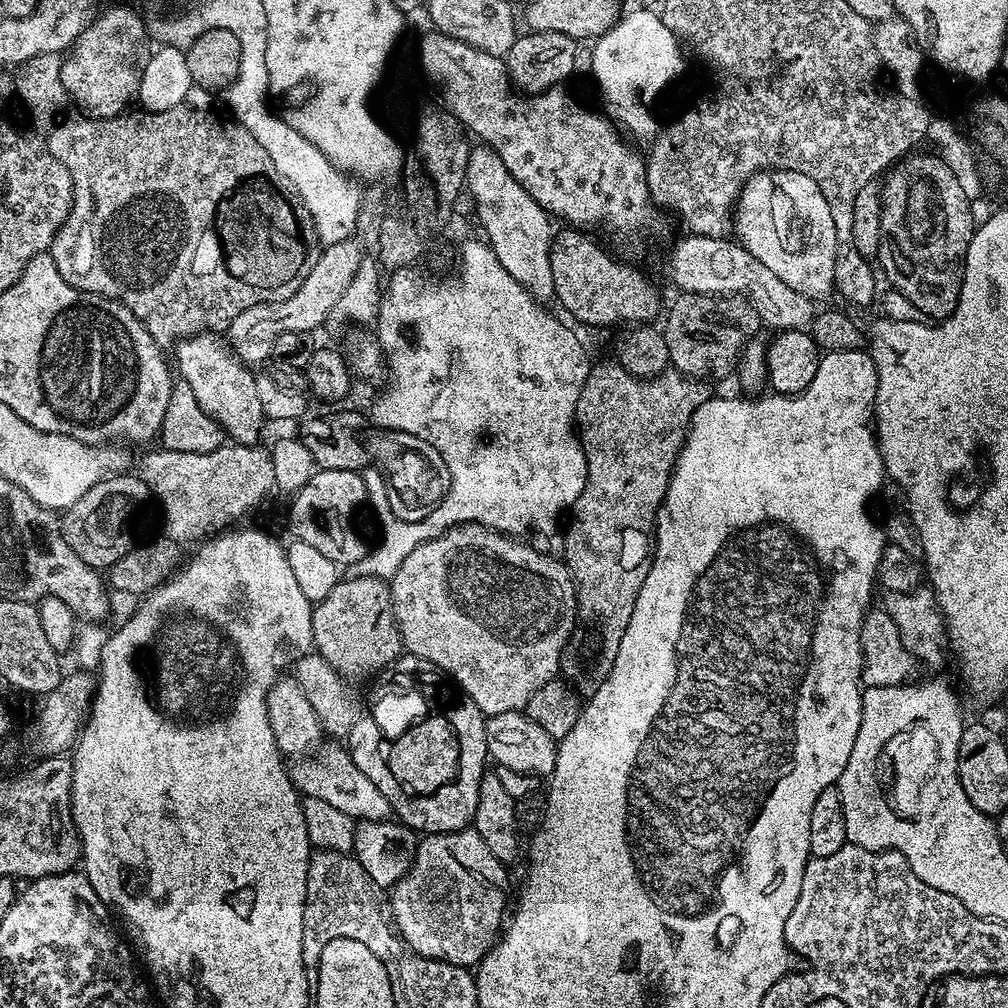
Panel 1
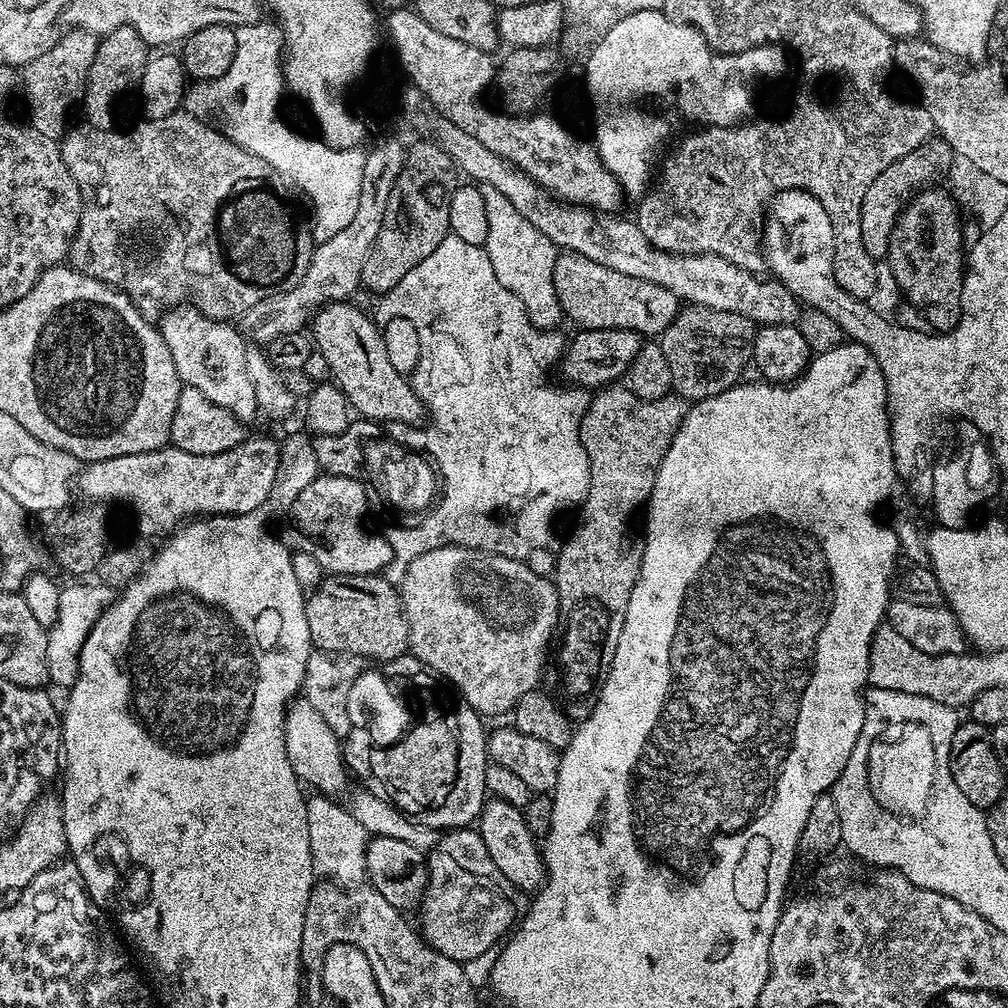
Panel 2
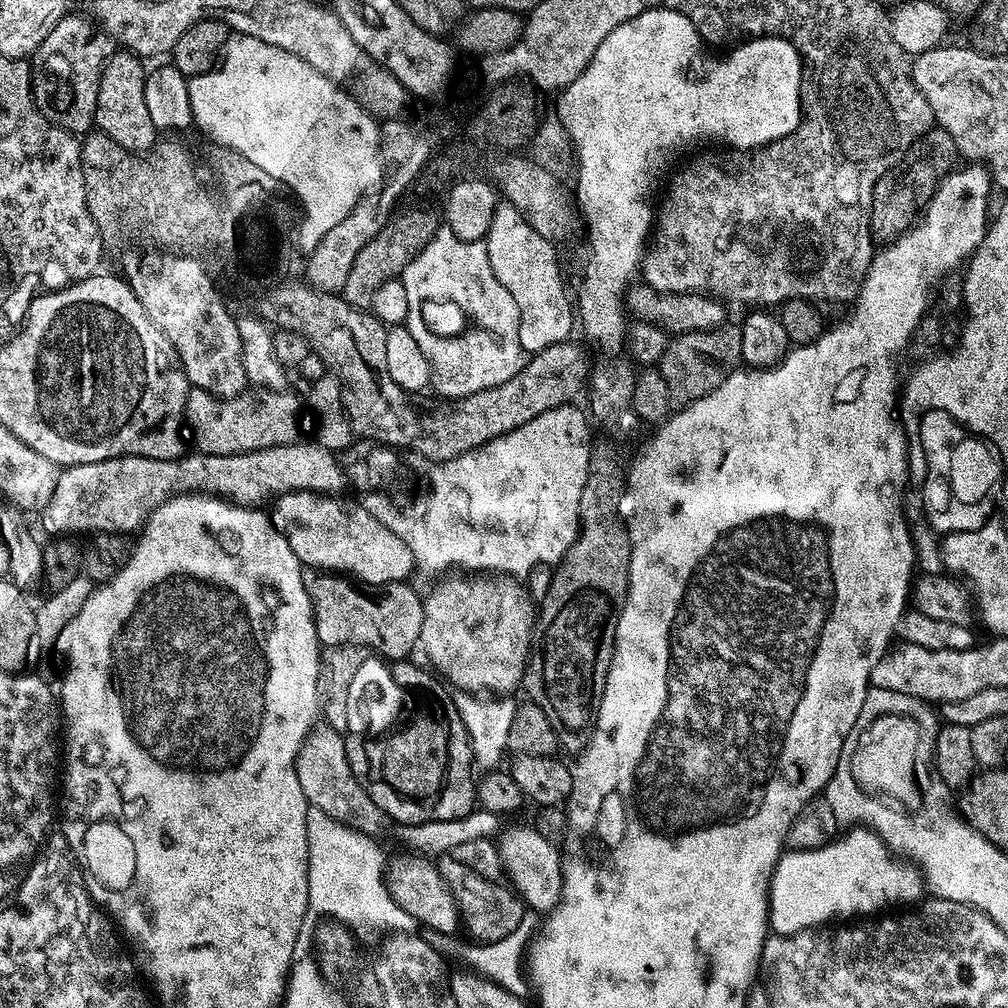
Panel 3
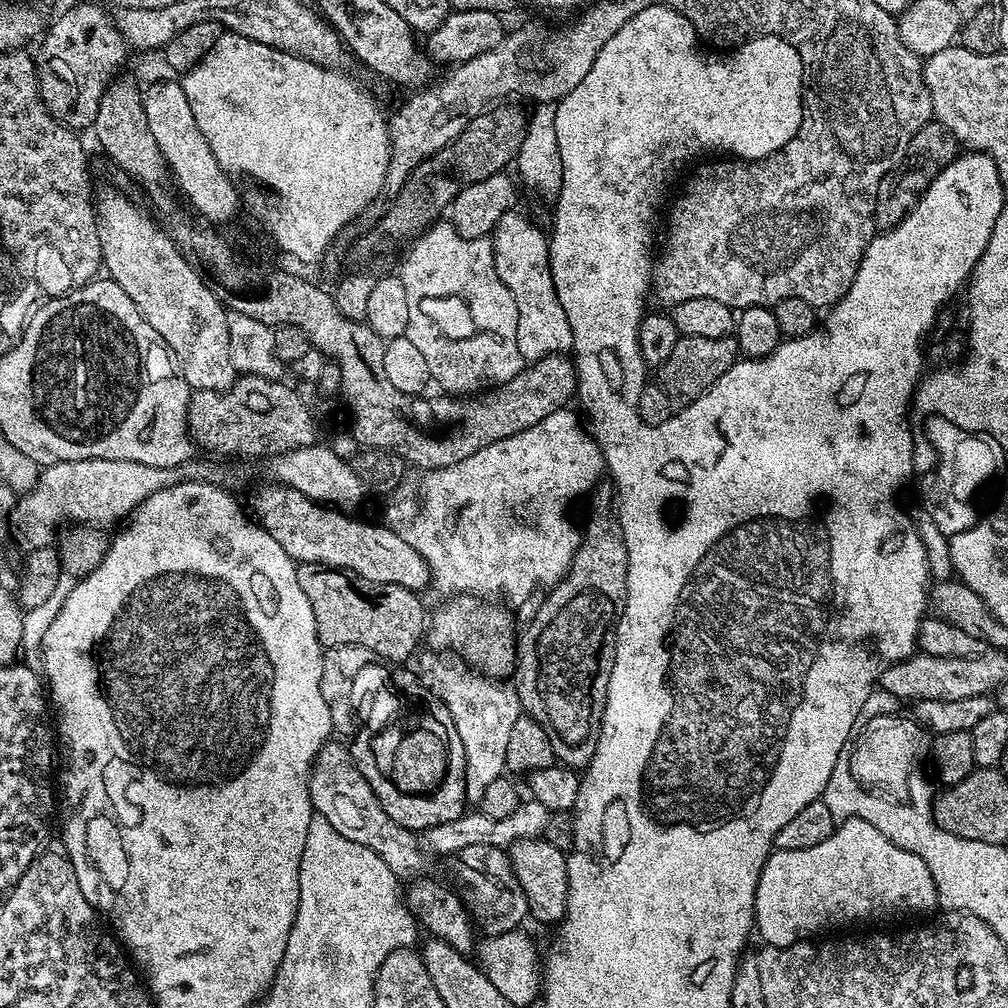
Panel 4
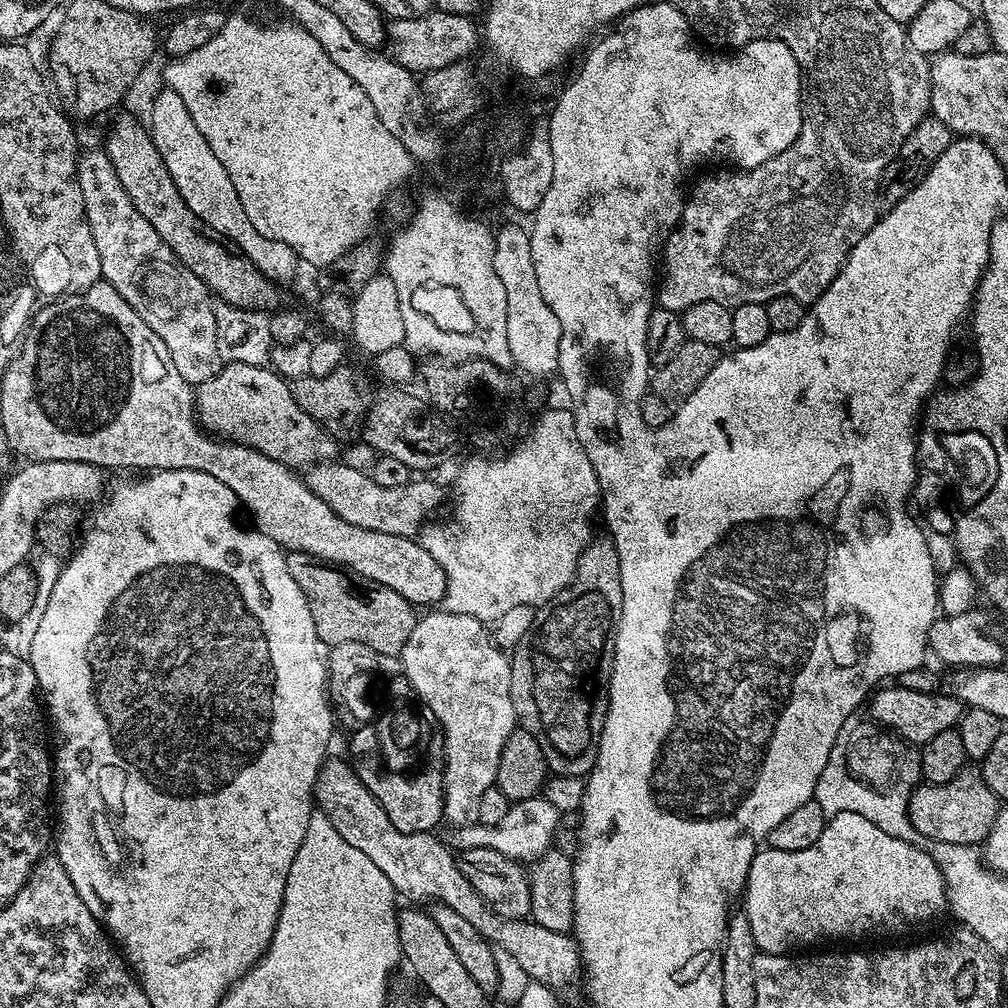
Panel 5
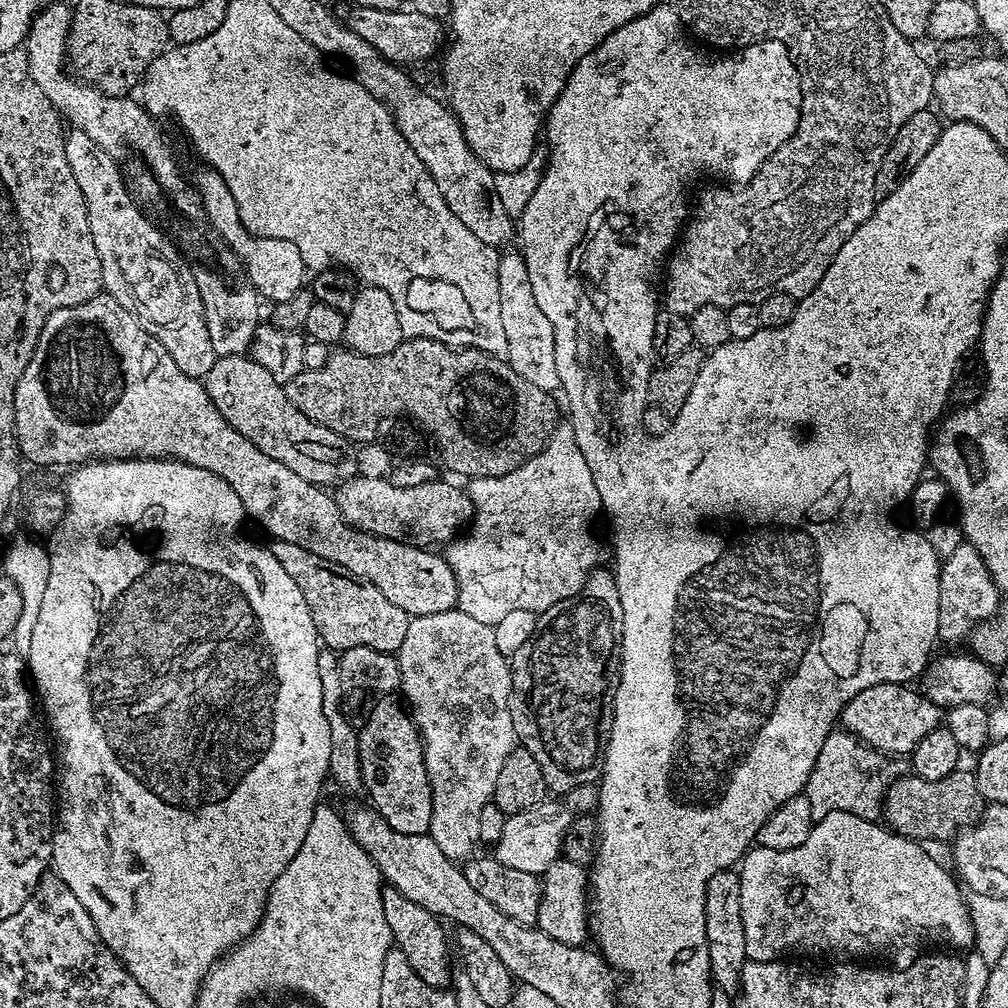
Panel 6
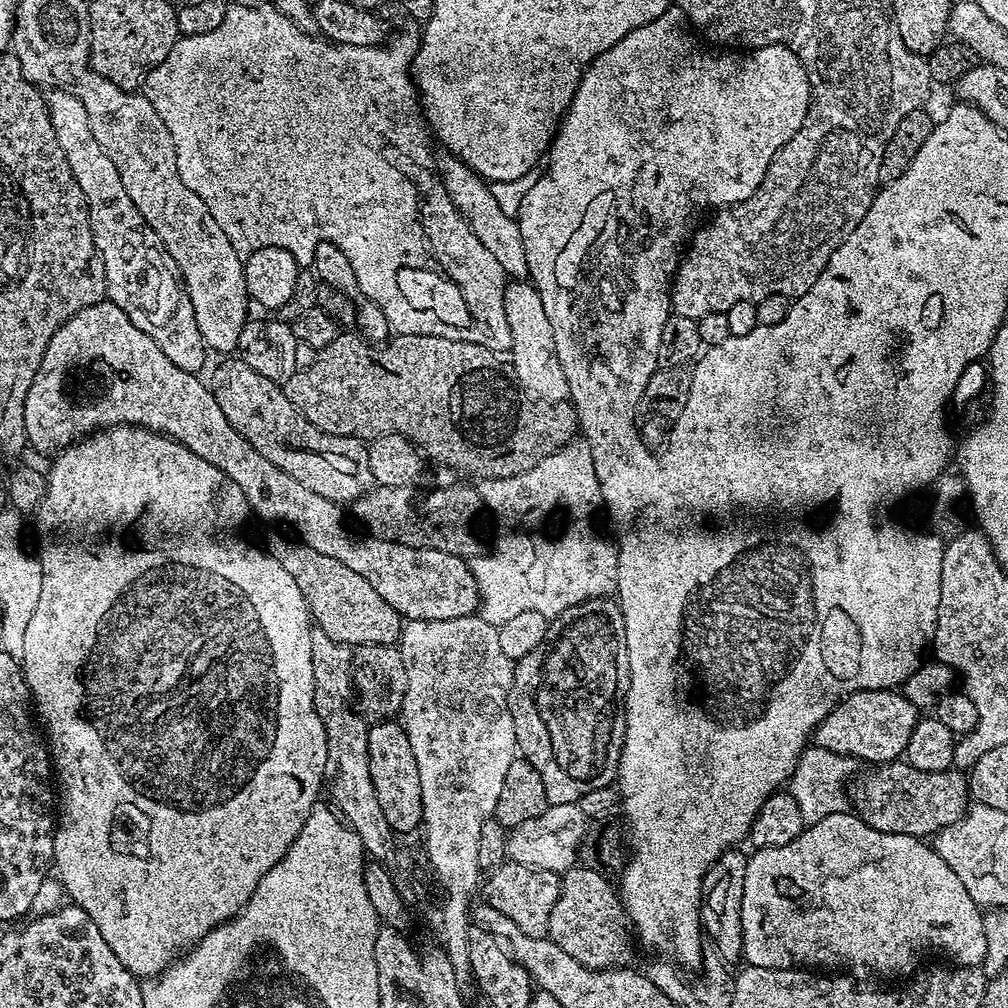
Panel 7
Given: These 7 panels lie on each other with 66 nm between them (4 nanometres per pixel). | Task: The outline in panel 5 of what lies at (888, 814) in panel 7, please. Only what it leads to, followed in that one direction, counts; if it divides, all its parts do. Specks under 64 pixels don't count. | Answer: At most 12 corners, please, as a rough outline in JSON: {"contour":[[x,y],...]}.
{"contour":[[983,771],[921,783],[908,799],[917,837],[980,846],[1001,807]]}

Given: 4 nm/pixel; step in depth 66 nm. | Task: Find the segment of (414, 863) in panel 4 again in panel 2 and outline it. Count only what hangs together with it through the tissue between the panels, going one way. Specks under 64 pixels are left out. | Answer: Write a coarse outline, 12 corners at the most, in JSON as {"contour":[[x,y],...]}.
{"contour":[[306,698],[286,712],[297,780],[335,797],[348,784],[337,729]]}

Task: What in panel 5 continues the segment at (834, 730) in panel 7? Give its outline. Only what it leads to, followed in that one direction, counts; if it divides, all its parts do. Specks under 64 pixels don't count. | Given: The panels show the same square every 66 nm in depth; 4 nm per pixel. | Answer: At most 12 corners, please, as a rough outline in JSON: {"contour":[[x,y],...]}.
{"contour":[[901,686],[871,693],[881,729],[913,746],[953,731],[966,705]]}

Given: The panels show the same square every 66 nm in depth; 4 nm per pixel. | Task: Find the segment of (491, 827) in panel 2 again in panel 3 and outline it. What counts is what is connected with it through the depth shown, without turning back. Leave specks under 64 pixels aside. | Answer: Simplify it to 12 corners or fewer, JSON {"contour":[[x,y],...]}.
{"contour":[[527,823],[499,833],[500,865],[531,911],[560,898],[561,849]]}

